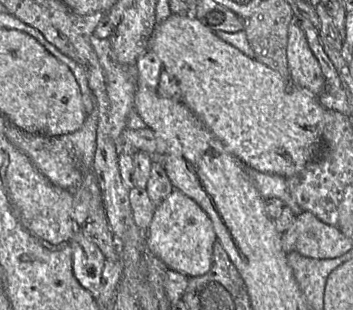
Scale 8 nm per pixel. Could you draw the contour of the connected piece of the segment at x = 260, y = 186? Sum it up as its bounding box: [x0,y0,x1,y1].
[243,164,303,216]

